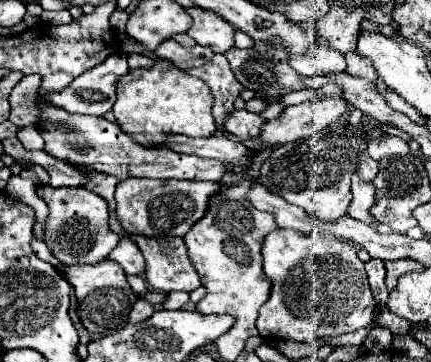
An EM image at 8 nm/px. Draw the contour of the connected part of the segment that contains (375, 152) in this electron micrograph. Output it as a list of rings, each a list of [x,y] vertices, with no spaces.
[[[381,136],[379,140],[367,142],[367,154],[375,160],[381,160],[385,156],[397,156],[397,154],[411,154],[409,144],[401,140],[399,136]]]

